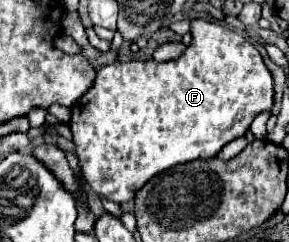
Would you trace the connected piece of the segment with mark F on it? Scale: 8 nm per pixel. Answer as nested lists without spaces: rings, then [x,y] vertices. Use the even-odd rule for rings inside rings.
[[[191,20],[191,34],[193,34],[193,42],[187,46],[187,50],[171,62],[155,62],[155,60],[131,60],[131,62],[115,62],[115,64],[107,64],[103,68],[99,68],[97,78],[93,82],[93,86],[73,104],[71,108],[71,122],[69,128],[73,132],[73,144],[75,144],[75,154],[79,158],[79,166],[81,166],[81,174],[83,180],[91,186],[91,190],[99,196],[99,198],[107,198],[115,204],[125,204],[129,200],[135,198],[135,192],[141,190],[141,186],[145,186],[155,174],[161,174],[177,164],[187,164],[191,160],[207,160],[217,156],[217,152],[231,140],[243,136],[247,132],[247,128],[251,126],[253,118],[263,112],[263,110],[271,110],[273,106],[273,78],[271,72],[267,70],[259,50],[241,34],[231,32],[227,28],[223,28],[221,24],[213,24],[207,20]]]

